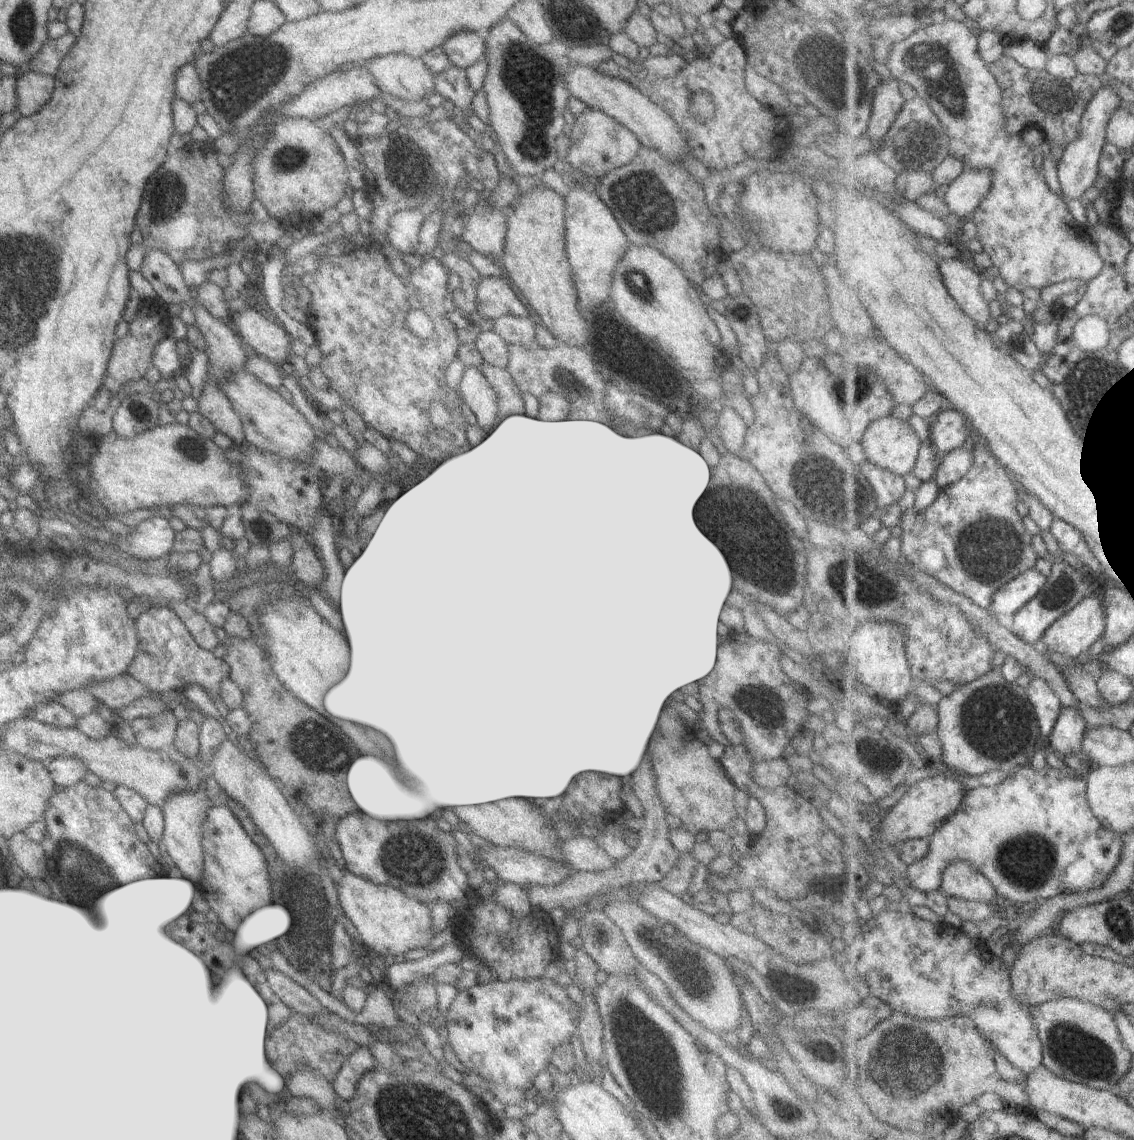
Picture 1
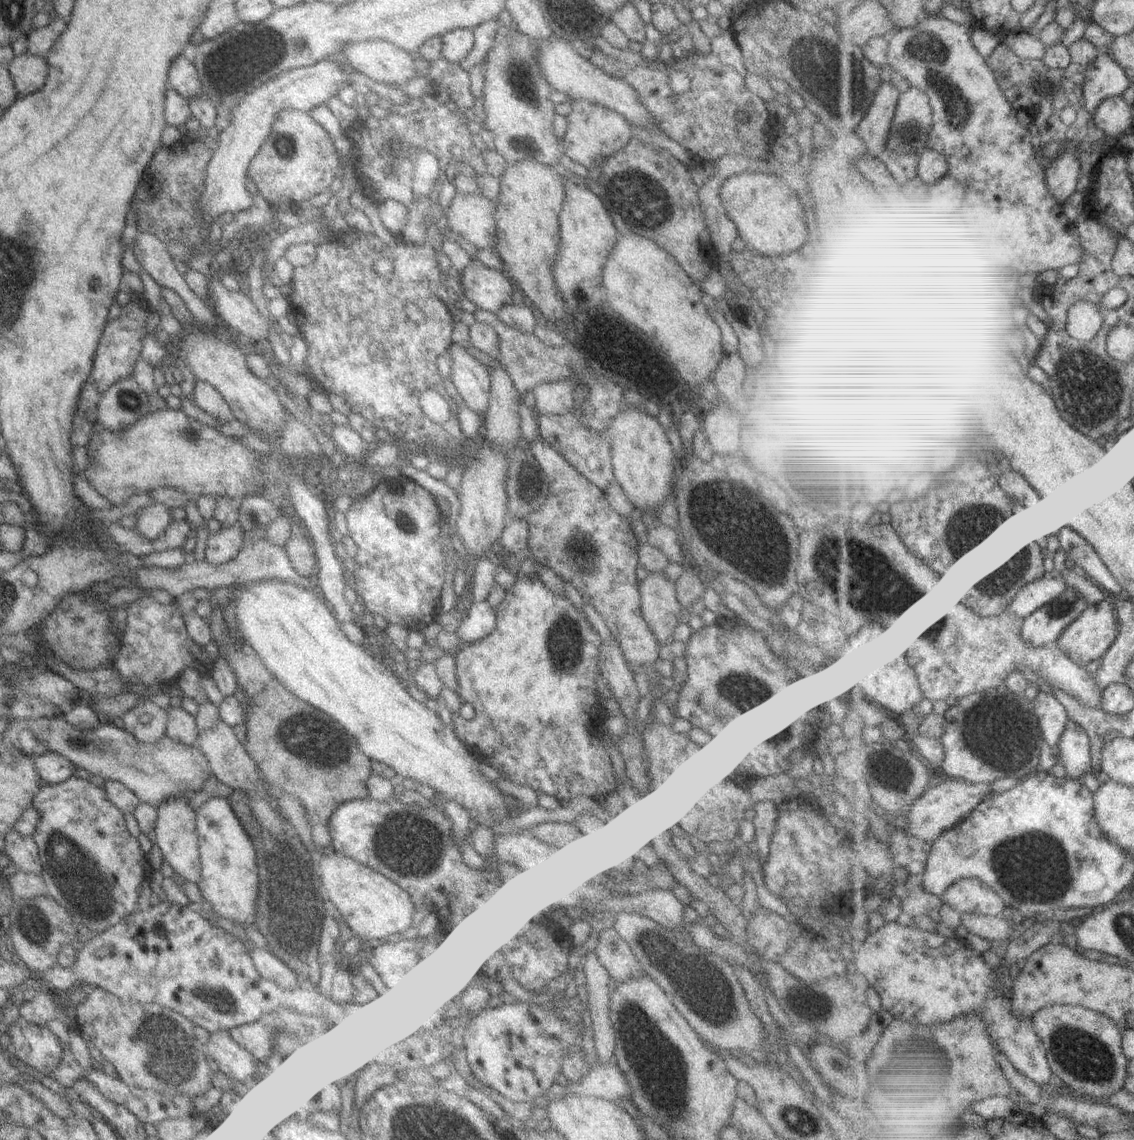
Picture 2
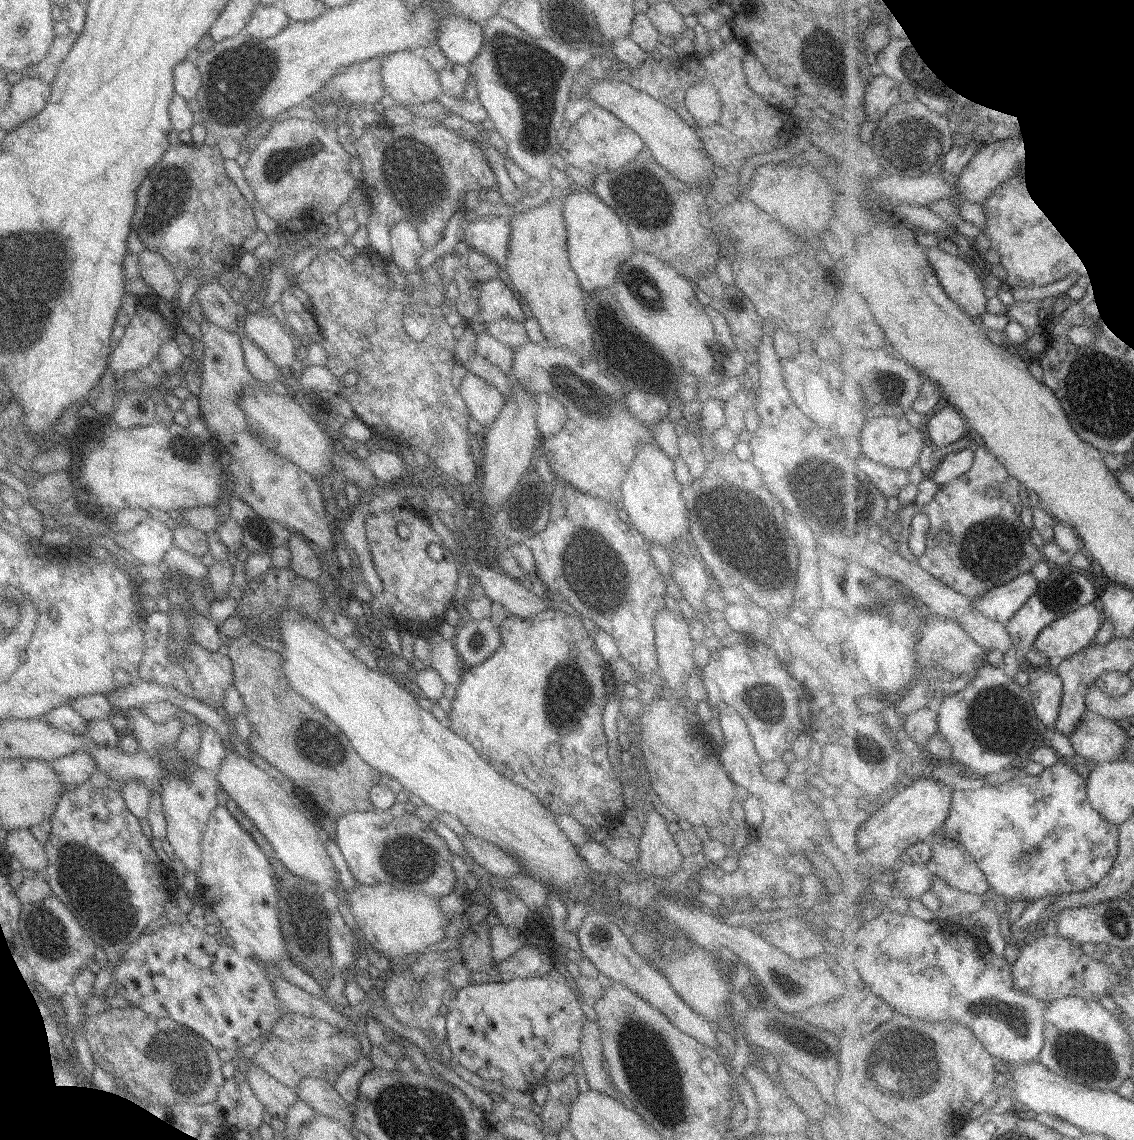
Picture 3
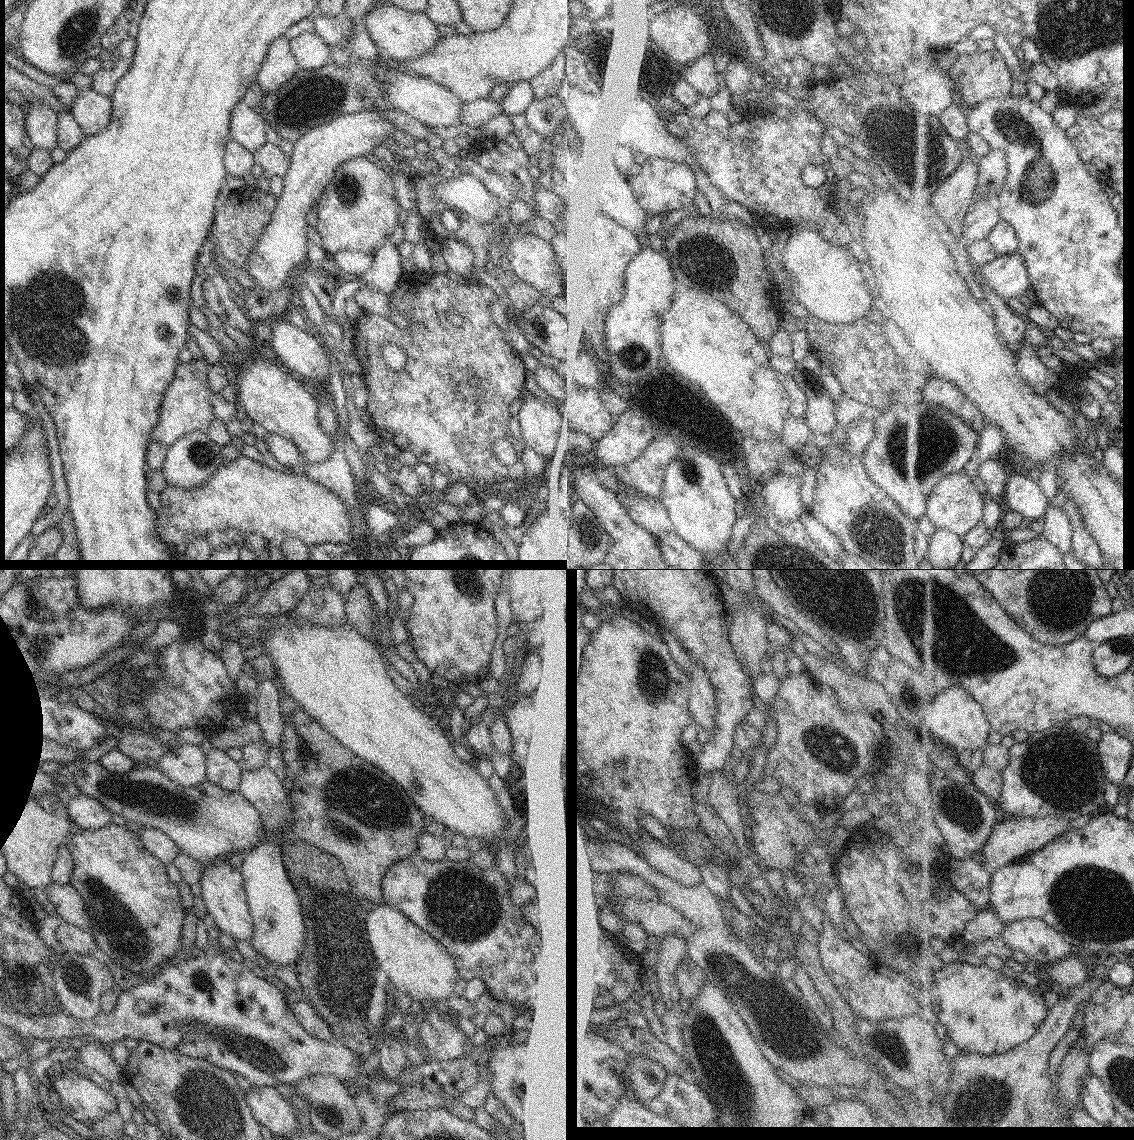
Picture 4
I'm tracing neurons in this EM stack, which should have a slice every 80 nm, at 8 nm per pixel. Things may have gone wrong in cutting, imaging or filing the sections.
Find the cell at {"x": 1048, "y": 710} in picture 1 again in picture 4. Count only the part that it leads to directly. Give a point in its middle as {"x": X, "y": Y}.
{"x": 1116, "y": 753}

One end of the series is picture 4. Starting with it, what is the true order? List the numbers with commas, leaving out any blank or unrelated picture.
4, 2, 1, 3

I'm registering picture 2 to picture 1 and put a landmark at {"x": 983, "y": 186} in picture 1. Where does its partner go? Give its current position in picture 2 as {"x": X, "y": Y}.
{"x": 975, "y": 176}

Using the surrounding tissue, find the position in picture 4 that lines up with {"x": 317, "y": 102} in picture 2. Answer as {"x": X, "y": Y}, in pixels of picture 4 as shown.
{"x": 378, "y": 150}

